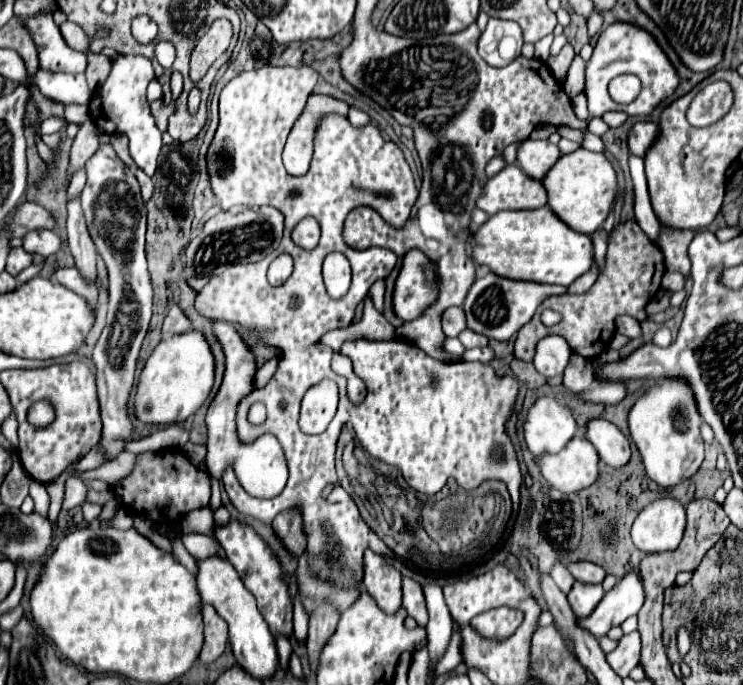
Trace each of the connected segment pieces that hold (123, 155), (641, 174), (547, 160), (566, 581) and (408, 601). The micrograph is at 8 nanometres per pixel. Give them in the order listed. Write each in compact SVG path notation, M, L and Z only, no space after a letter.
M113 135L113 149L117 153L117 157L127 163L127 165L133 165L133 159L129 153L129 141L125 135Z
M629 155L629 169L631 169L631 177L633 177L633 185L635 185L635 219L639 223L639 227L653 239L657 241L659 237L659 219L649 203L649 191L647 191L647 179L645 179L645 171L643 171L643 159Z
M527 139L517 149L517 163L521 171L525 171L531 179L537 181L545 177L545 173L555 165L559 157L561 157L559 147L549 141Z
M555 563L555 565L553 565L551 577L553 577L553 581L557 583L557 587L559 587L563 593L567 593L567 591L571 589L571 585L575 583L573 575L567 571L567 567L565 567L563 563Z
M403 577L403 607L419 623L419 627L425 627L427 607L425 607L423 589L415 579L409 579L409 577Z

